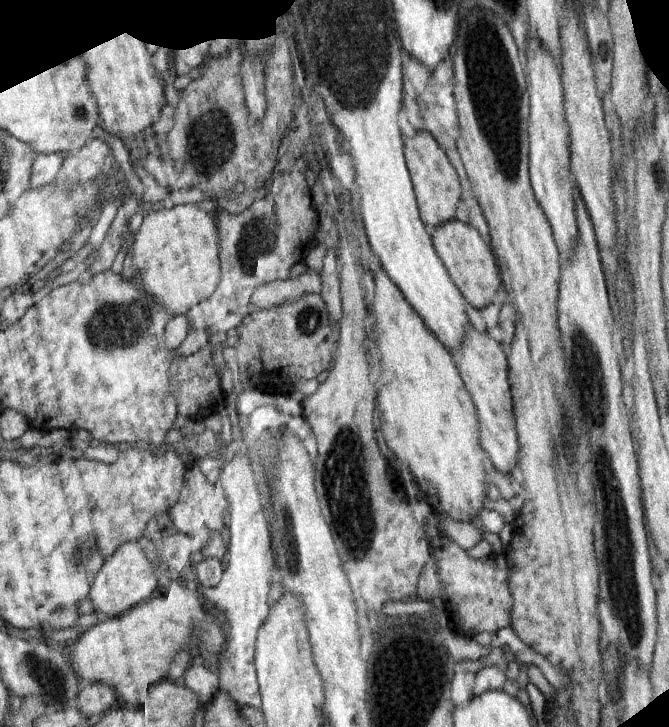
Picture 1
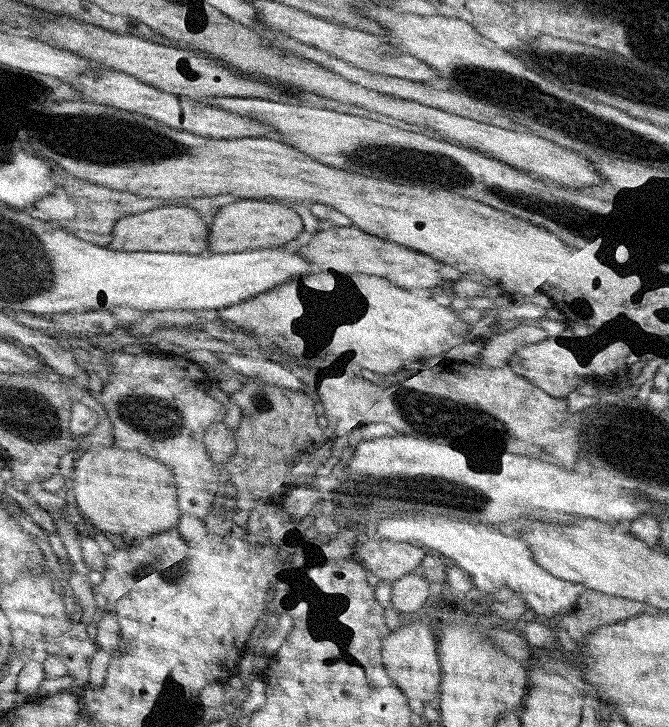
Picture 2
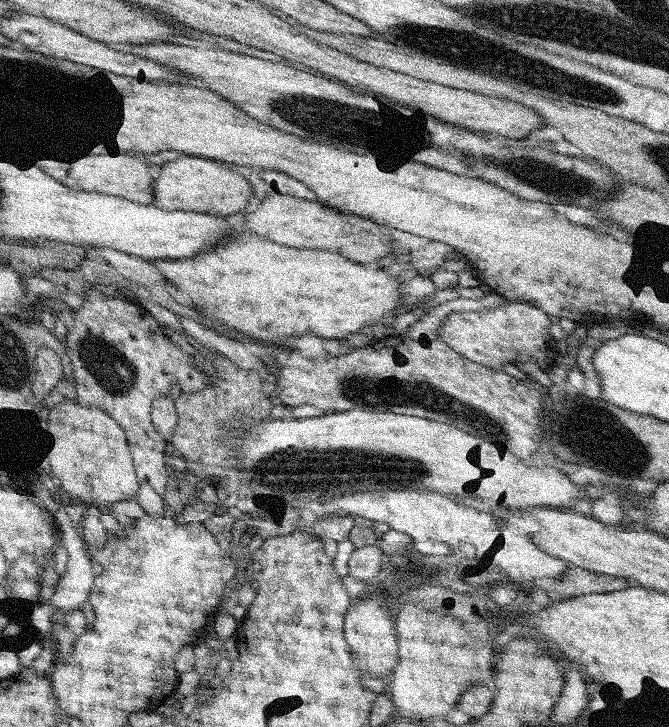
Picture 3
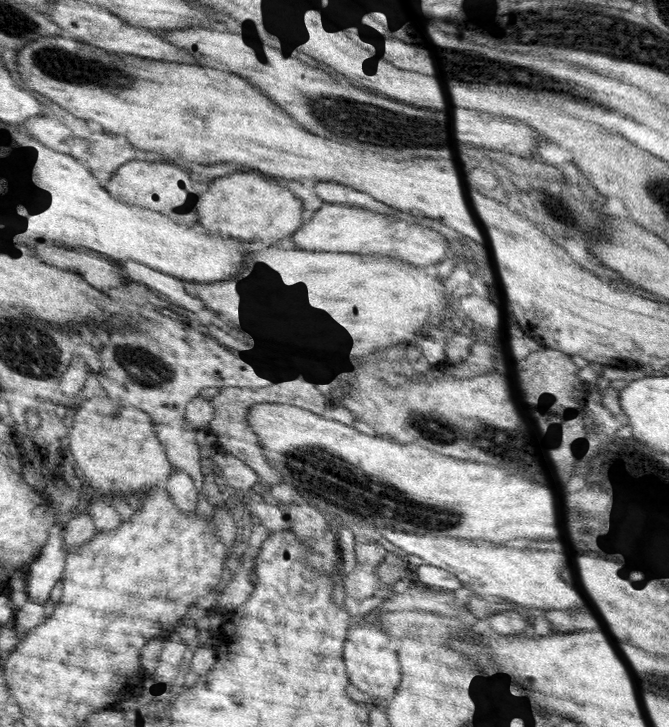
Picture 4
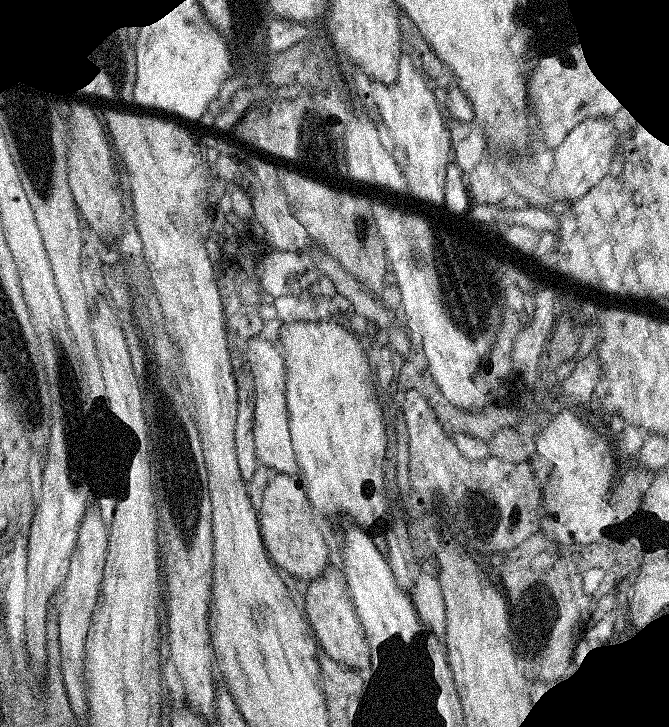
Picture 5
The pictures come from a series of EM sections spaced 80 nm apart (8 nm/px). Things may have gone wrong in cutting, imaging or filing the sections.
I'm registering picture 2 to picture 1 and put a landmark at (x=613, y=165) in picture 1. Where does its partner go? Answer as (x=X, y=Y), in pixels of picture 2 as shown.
(x=229, y=57)

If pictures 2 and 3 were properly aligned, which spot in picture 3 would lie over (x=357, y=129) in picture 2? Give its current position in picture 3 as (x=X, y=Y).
(x=311, y=85)

